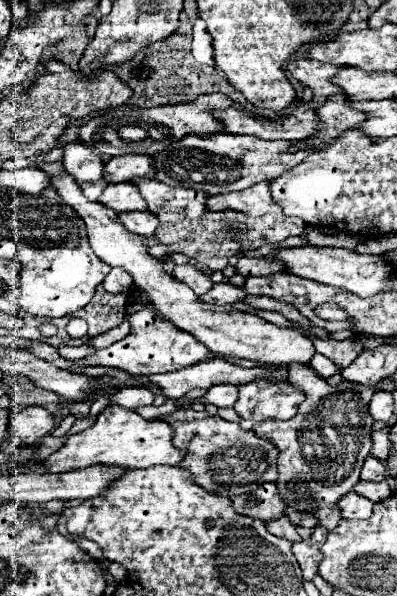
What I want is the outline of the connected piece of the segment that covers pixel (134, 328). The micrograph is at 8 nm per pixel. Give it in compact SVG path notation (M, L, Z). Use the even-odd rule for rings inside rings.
M142 308L140 312L130 316L130 334L102 350L96 350L94 354L72 362L74 368L86 368L86 366L104 366L104 368L118 368L124 372L130 372L134 376L150 376L160 372L174 372L182 370L184 366L192 366L200 362L200 358L208 358L210 350L198 342L192 334L178 330L170 322L160 320L150 308Z

